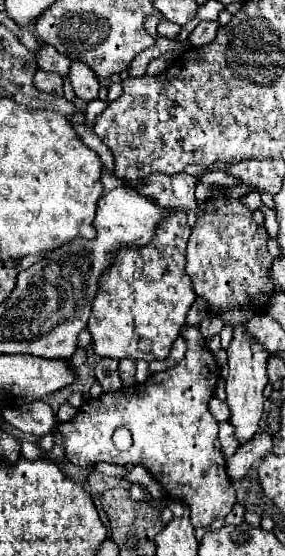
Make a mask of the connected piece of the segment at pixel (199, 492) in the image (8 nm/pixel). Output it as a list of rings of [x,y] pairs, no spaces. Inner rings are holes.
[[[184,326],[182,336],[186,338],[188,350],[184,360],[174,368],[150,374],[142,384],[88,400],[70,422],[62,422],[58,428],[64,434],[64,450],[70,462],[78,466],[90,466],[94,462],[118,466],[144,464],[170,498],[190,508],[192,524],[206,528],[214,520],[226,518],[236,504],[236,490],[226,472],[226,460],[218,440],[218,422],[208,410],[220,366],[206,348],[198,328]],[[116,428],[128,428],[132,432],[134,444],[128,452],[116,450],[112,442]]]

